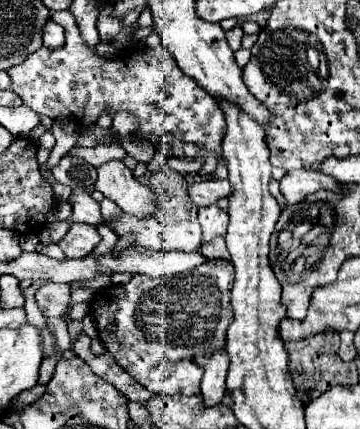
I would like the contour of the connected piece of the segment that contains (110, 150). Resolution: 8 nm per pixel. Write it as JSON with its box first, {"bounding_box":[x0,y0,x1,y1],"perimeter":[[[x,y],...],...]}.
{"bounding_box":[68,142,127,168],"perimeter":[[[114,142],[91,148],[73,147],[68,151],[68,155],[83,158],[97,168],[111,160],[122,160],[127,154],[120,144]]]}

